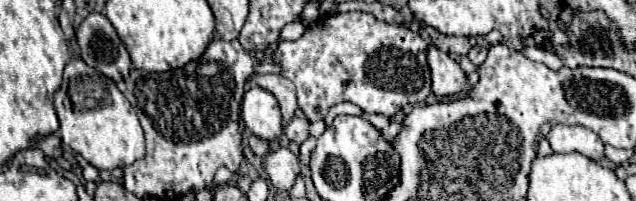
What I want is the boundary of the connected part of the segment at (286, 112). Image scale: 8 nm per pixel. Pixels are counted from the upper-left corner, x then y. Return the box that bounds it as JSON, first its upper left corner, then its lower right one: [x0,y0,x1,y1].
[251,75,297,125]

